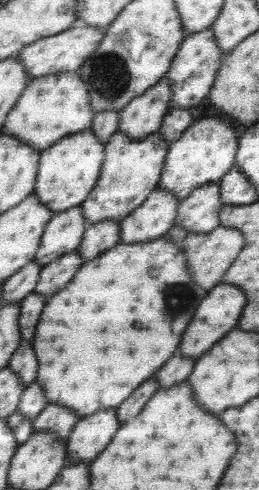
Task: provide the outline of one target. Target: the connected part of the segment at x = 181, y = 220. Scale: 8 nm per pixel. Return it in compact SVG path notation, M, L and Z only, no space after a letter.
M219 182L202 184L179 202L175 226L187 233L209 234L219 226L222 207Z

